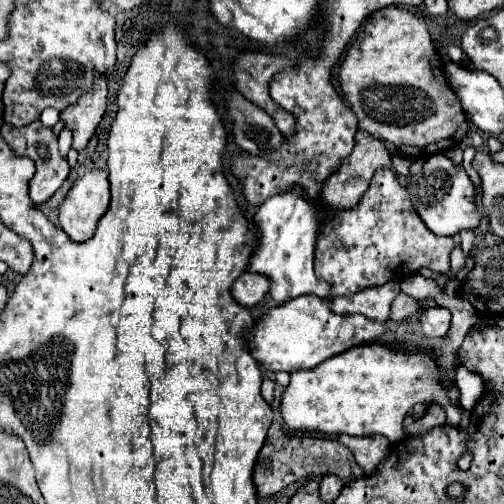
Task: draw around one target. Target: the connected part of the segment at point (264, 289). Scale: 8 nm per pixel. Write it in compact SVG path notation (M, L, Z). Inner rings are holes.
M245 272L243 276L239 276L239 280L235 280L233 296L235 300L239 300L239 304L251 308L269 294L269 288L271 280L267 276L257 272Z

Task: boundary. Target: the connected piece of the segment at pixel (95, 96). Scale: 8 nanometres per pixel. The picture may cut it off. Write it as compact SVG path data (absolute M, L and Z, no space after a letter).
M97 76L95 88L91 92L85 92L77 104L61 112L65 128L73 132L73 148L77 152L81 152L91 140L97 124L101 122L101 116L105 114L105 102L107 102L107 80L103 76Z

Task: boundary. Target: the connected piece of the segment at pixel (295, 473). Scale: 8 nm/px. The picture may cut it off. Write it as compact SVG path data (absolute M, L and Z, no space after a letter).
M269 436L263 450L259 452L259 462L255 464L253 480L259 490L259 496L269 496L285 486L299 482L301 478L321 478L325 474L339 476L345 484L353 482L357 478L363 478L361 466L355 462L353 454L347 446L343 446L337 440L325 440L325 438L289 438L289 436Z

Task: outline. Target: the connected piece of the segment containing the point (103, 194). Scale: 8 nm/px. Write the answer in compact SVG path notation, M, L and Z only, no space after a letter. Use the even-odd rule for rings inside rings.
M105 170L87 172L73 184L65 200L61 202L59 226L75 242L91 238L99 216L103 216L103 212L107 210L109 200L111 198L107 172Z

